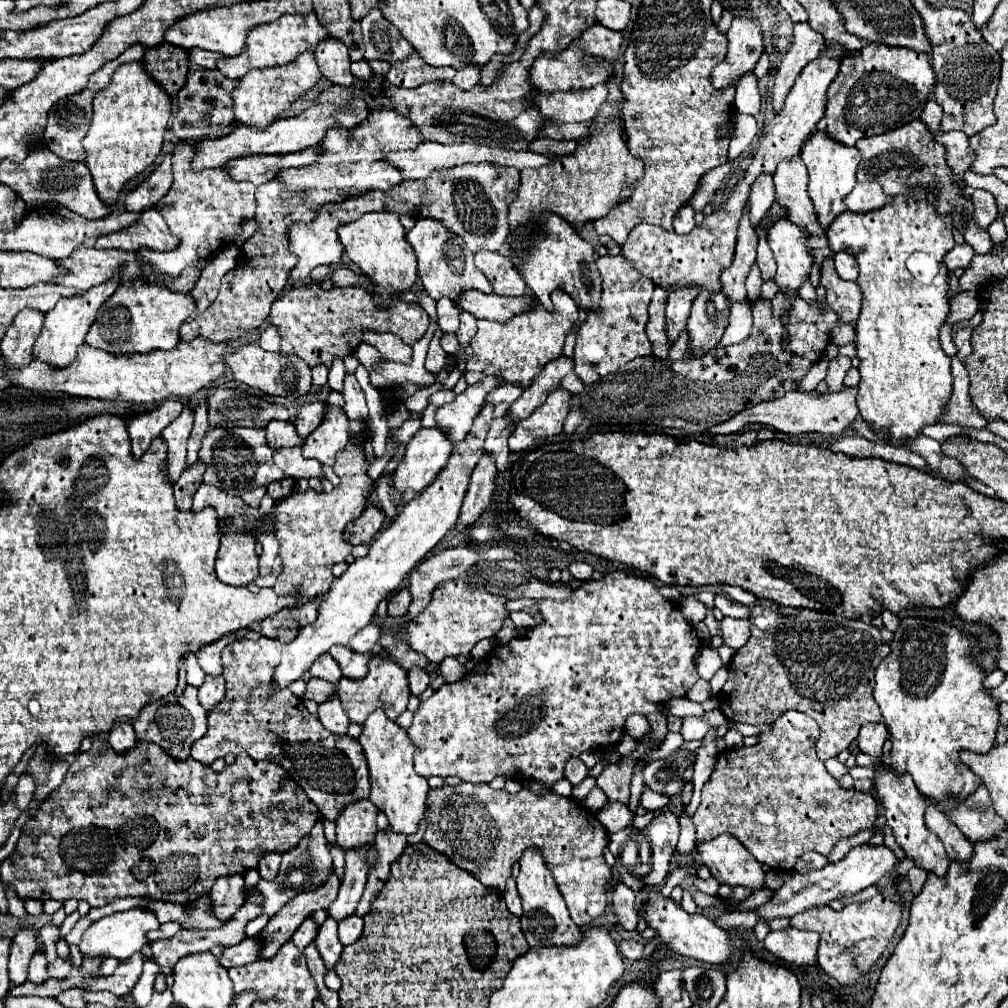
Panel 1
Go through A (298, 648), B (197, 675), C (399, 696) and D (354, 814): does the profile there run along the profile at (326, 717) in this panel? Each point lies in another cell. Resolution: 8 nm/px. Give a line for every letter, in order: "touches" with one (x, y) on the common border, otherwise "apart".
A: apart
B: apart
C: touches (343, 709)
D: apart

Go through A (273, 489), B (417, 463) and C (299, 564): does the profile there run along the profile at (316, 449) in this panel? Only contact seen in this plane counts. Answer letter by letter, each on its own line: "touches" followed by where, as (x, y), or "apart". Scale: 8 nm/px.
A: apart
B: apart
C: touches (339, 453)

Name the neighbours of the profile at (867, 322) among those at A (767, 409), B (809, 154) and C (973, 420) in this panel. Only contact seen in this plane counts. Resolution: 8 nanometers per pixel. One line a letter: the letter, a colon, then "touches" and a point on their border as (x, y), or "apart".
A: touches (856, 401)
B: touches (834, 219)
C: touches (949, 393)

